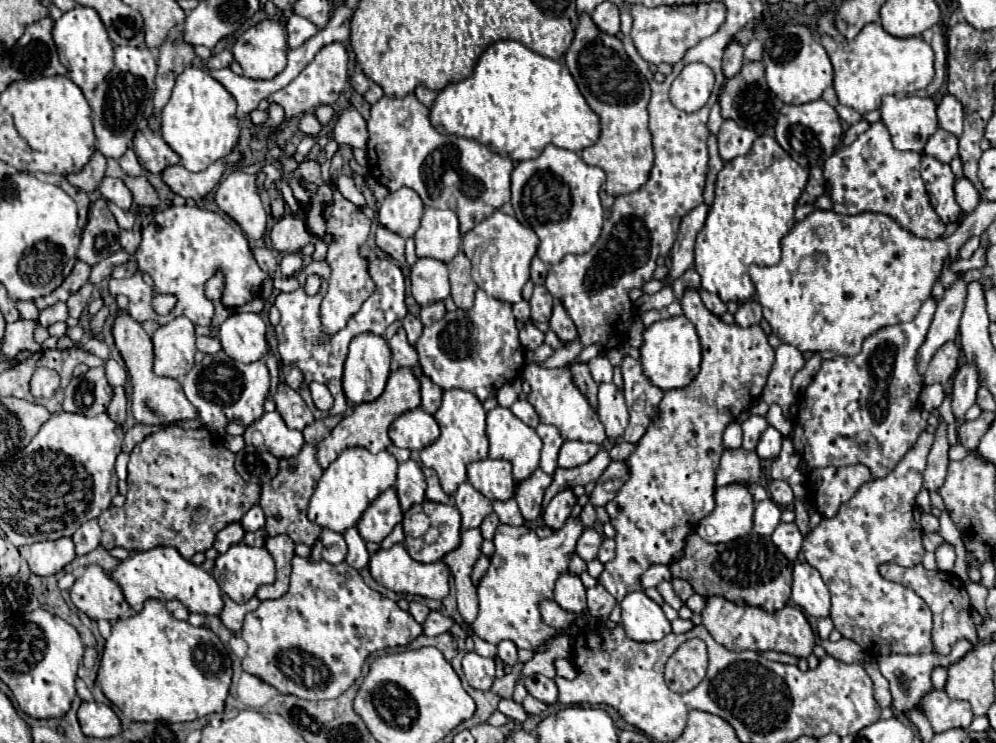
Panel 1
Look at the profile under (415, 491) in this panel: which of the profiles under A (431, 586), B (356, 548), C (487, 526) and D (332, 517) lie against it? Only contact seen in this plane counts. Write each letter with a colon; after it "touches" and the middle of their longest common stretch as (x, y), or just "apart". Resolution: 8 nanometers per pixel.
A: apart
B: apart
C: apart
D: touches (396, 475)

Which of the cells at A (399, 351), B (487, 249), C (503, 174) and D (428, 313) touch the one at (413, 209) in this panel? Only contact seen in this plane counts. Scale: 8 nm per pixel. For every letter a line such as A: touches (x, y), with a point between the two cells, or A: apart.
A: apart
B: apart
C: touches (413, 190)
D: apart

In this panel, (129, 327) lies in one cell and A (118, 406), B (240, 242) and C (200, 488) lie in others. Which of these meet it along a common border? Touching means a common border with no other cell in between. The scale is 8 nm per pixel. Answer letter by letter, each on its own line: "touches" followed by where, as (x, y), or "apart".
A: touches (128, 403)
B: touches (133, 318)
C: touches (170, 424)

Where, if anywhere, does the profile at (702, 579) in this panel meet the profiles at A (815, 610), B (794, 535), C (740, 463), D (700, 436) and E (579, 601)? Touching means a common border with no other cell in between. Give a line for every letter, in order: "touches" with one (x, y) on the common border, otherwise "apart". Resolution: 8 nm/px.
A: touches (791, 583)
B: touches (780, 550)
C: apart
D: touches (683, 549)
E: apart

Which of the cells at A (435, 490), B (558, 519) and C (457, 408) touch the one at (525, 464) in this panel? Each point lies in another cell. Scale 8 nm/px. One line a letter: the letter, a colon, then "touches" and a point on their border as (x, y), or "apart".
A: apart
B: apart
C: touches (485, 436)

